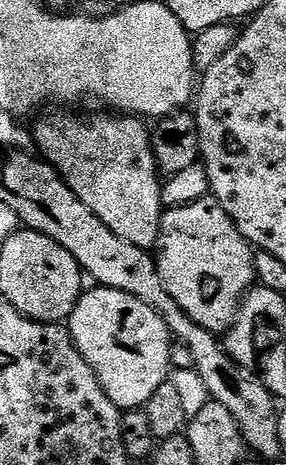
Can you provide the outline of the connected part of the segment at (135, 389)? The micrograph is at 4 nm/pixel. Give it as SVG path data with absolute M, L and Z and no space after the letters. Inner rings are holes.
M93 287L90 293L89 290L82 292L77 306L73 308L73 314L67 318L67 328L78 351L97 372L105 393L118 409L140 410L149 402L151 395L155 395L155 391L159 391L159 387L170 380L169 356L173 353L174 342L171 340L169 328L165 325L165 318L152 305L139 300L135 295L125 293L122 289L104 287Z

